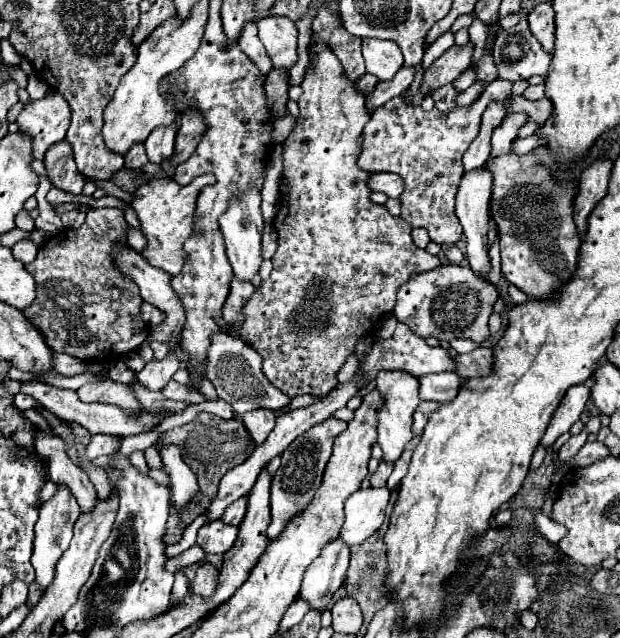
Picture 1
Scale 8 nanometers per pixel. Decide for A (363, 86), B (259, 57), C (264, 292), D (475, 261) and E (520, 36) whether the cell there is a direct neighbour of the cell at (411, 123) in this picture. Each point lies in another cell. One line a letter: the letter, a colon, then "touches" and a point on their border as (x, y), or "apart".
A: apart
B: apart
C: touches (361, 147)
D: touches (455, 205)
E: touches (505, 79)

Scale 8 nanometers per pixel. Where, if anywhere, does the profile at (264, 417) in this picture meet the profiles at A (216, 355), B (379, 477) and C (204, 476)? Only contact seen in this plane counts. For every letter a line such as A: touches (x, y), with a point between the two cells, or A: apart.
A: touches (257, 407)
B: apart
C: touches (246, 430)

